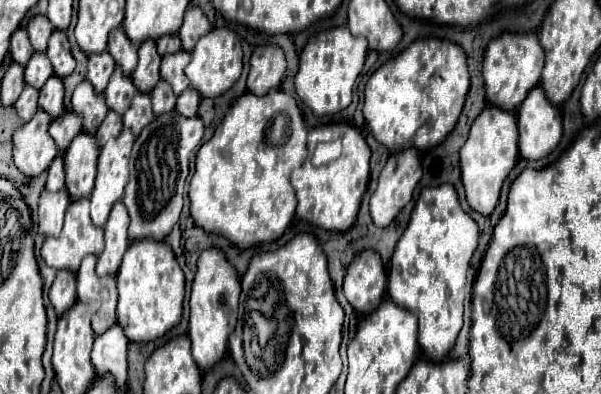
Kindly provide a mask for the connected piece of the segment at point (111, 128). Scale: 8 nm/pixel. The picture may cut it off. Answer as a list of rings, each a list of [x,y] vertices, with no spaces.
[[[108,111],[106,119],[102,121],[102,125],[98,127],[98,133],[96,133],[96,141],[98,141],[98,147],[106,145],[110,139],[118,137],[122,131],[122,117],[114,111]]]

